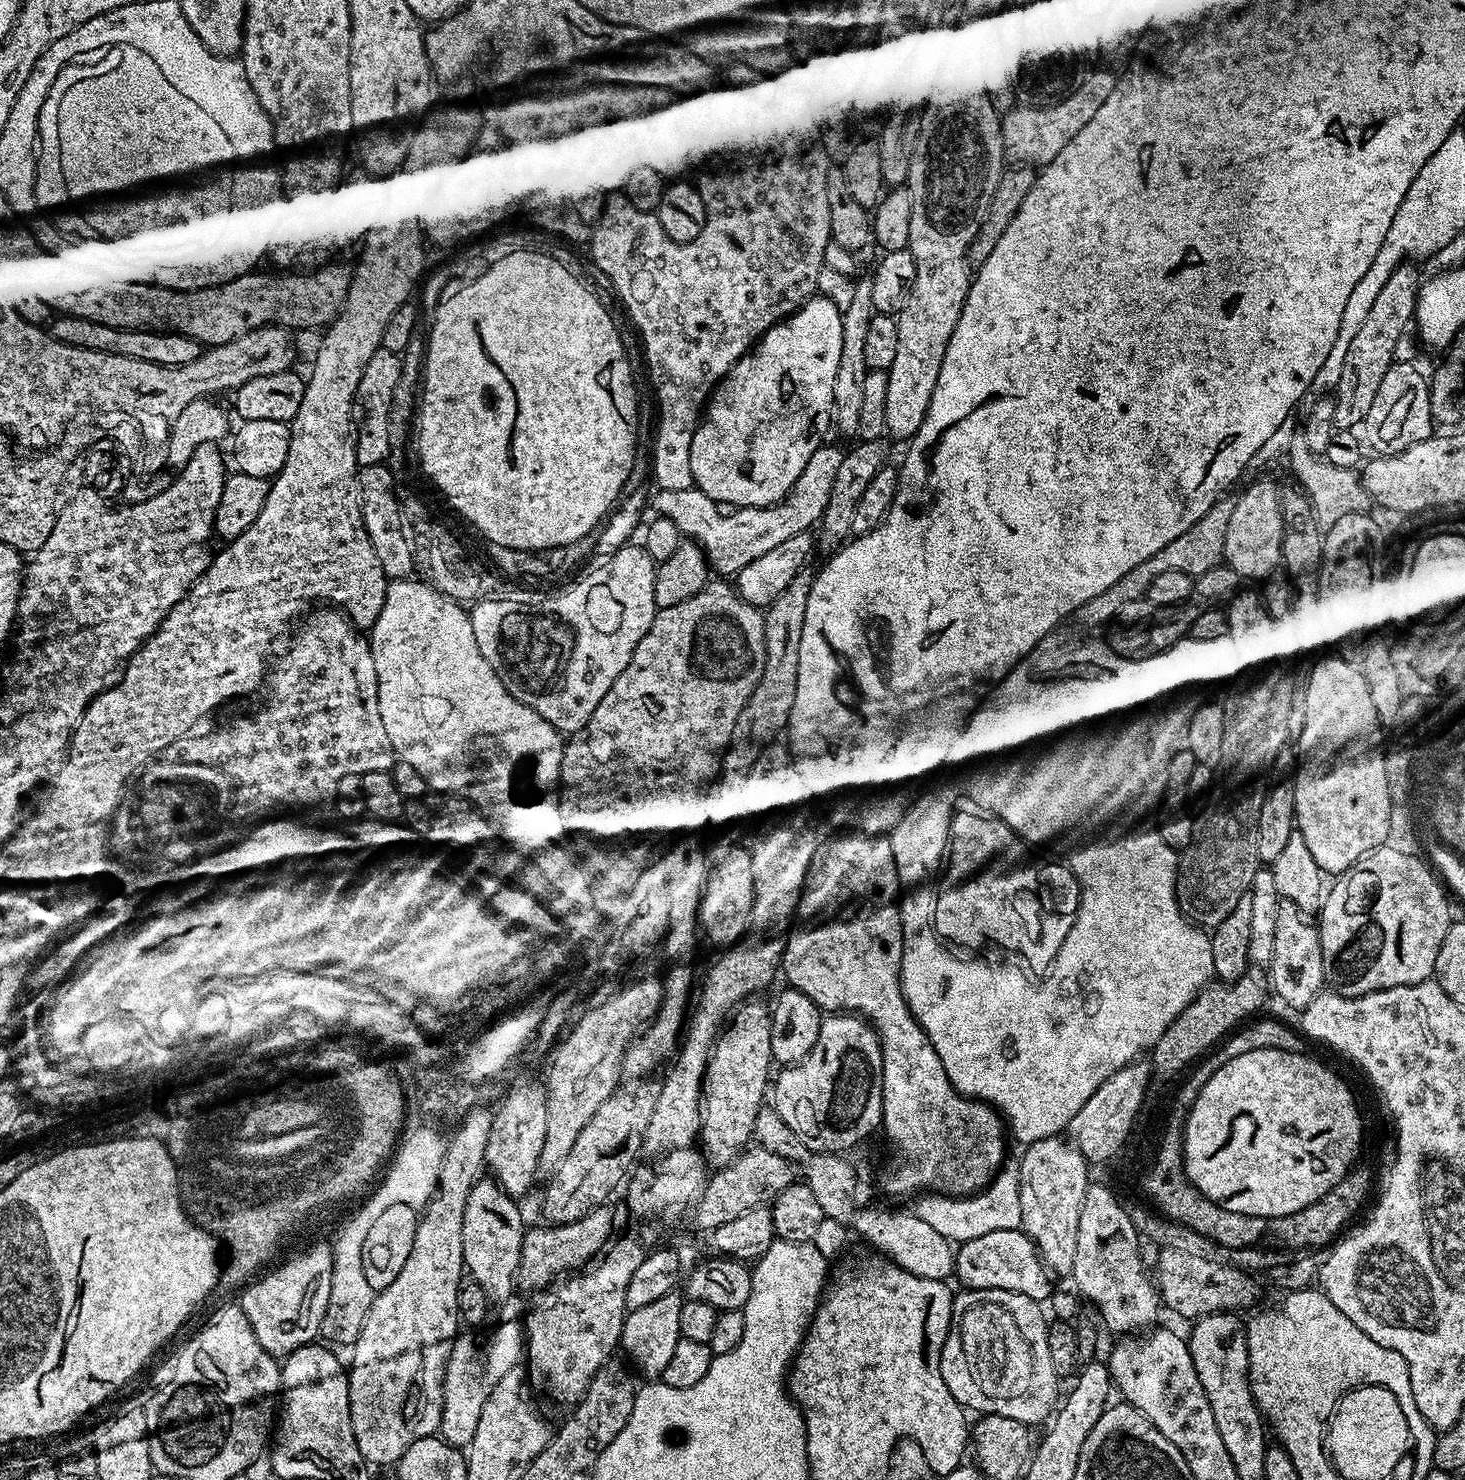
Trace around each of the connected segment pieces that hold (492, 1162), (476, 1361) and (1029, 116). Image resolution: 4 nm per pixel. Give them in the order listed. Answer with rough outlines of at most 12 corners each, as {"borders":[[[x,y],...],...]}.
{"borders":[[[517,1083],[495,1109],[484,1163],[507,1196],[536,1180],[548,1090]],[[506,1321],[488,1344],[457,1335],[444,1371],[441,1437],[473,1440],[492,1385],[523,1359],[523,1323]],[[1089,71],[1065,100],[1013,107],[1000,133],[1009,161],[1054,162],[1114,94]]]}

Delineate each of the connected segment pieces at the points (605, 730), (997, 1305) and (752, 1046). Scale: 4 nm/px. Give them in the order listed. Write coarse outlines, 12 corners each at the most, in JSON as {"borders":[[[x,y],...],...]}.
{"borders":[[[657,611],[567,737],[565,829],[627,890],[720,770],[764,612]],[[1026,1294],[953,1295],[940,1373],[961,1408],[1043,1425],[1049,1321]],[[769,1005],[716,1037],[699,1143],[712,1166],[749,1147],[774,1068]]]}

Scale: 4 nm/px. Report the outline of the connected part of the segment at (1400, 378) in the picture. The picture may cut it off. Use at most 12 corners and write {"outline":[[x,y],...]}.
{"outline":[[1394,362],[1362,425],[1376,454],[1434,434],[1429,381]]}

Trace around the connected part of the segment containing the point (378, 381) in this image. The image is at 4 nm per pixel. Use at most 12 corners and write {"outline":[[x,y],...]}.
{"outline":[[380,347],[362,370],[354,432],[360,468],[390,454],[401,353]]}

